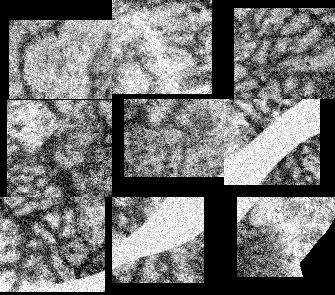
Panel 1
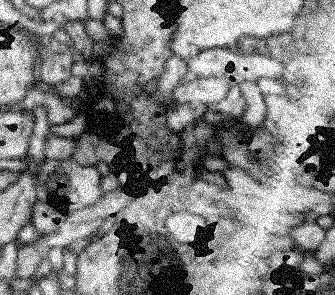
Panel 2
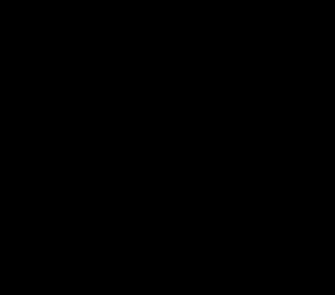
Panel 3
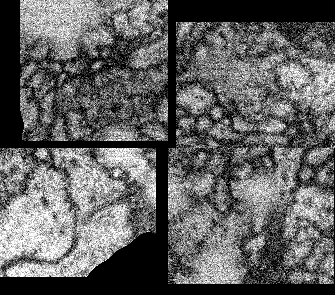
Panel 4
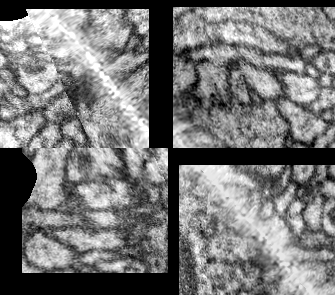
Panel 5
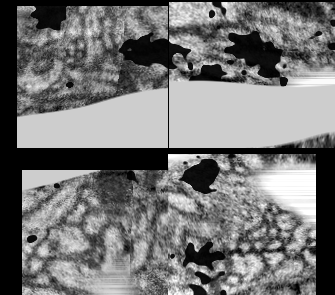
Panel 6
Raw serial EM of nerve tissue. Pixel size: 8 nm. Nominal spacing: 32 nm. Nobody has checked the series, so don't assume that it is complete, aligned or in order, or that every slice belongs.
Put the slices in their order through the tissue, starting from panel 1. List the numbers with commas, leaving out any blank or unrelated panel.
1, 2, 4, 5, 6

